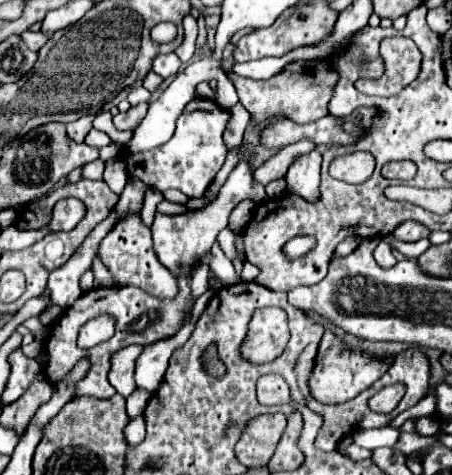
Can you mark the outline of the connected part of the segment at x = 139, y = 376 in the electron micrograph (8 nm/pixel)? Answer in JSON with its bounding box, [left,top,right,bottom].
[136,292,212,394]

